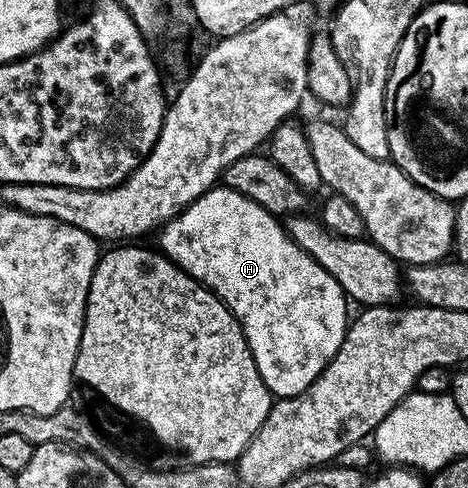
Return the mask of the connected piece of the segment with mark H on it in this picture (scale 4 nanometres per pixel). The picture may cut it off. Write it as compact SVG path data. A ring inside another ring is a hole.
M214 185L209 190L204 191L191 205L184 207L175 218L164 224L160 228L159 234L161 234L161 244L159 244L161 254L166 255L175 266L183 269L194 281L208 287L229 308L229 312L237 318L237 324L243 329L247 345L255 357L255 365L259 369L259 373L263 377L267 389L273 392L274 396L283 399L290 399L292 395L298 395L308 389L315 381L315 377L319 377L319 373L329 364L331 357L335 357L335 353L343 341L347 326L347 318L345 319L347 296L339 283L327 273L327 269L323 269L323 265L316 263L290 237L288 230L283 226L282 220L267 209L263 209L263 205L251 201L251 197L247 197L243 193L239 193L235 189L224 185Z

